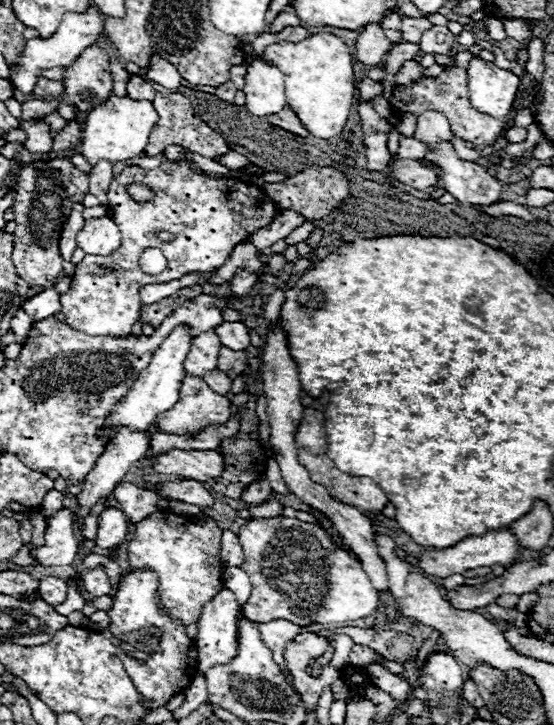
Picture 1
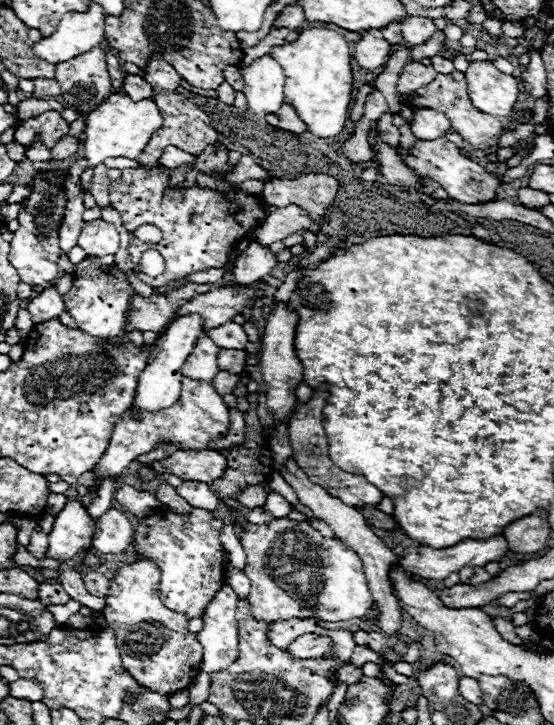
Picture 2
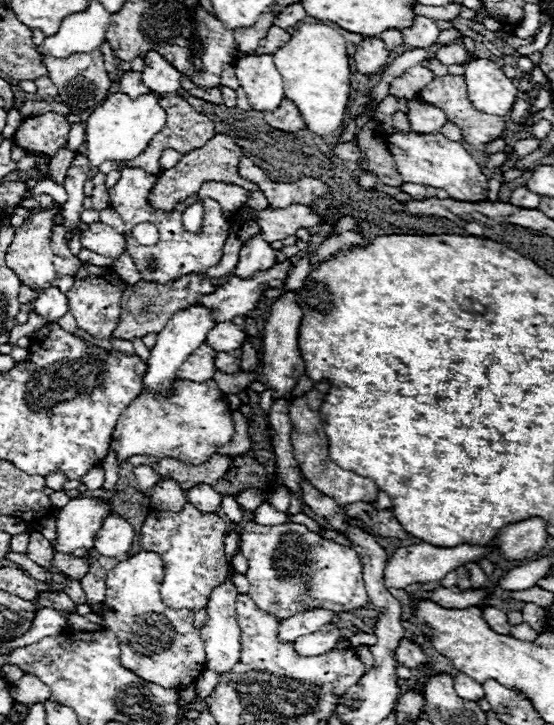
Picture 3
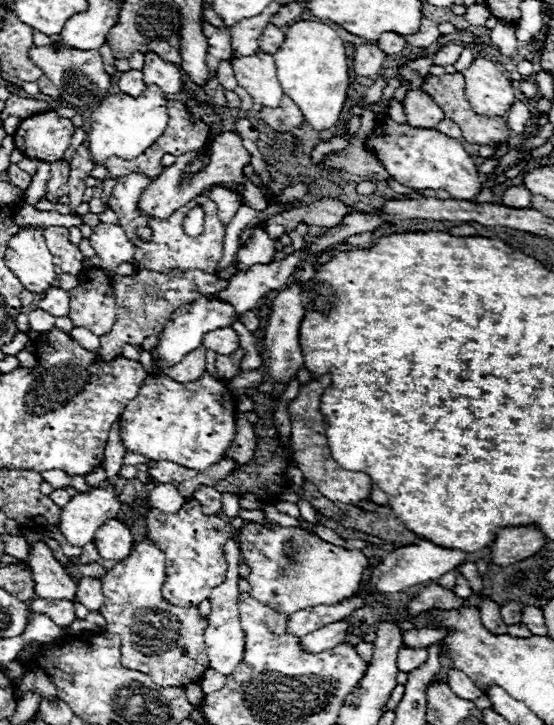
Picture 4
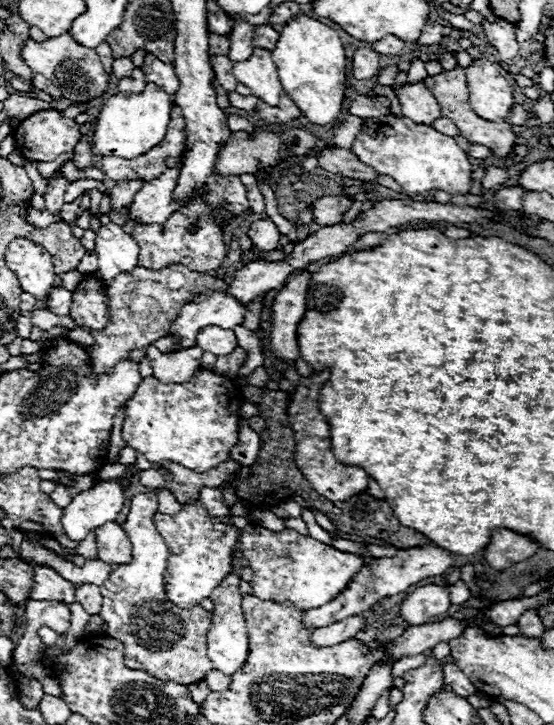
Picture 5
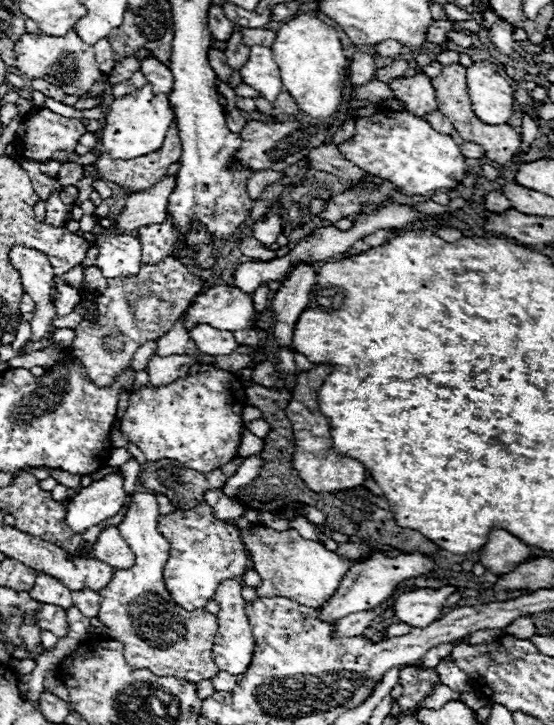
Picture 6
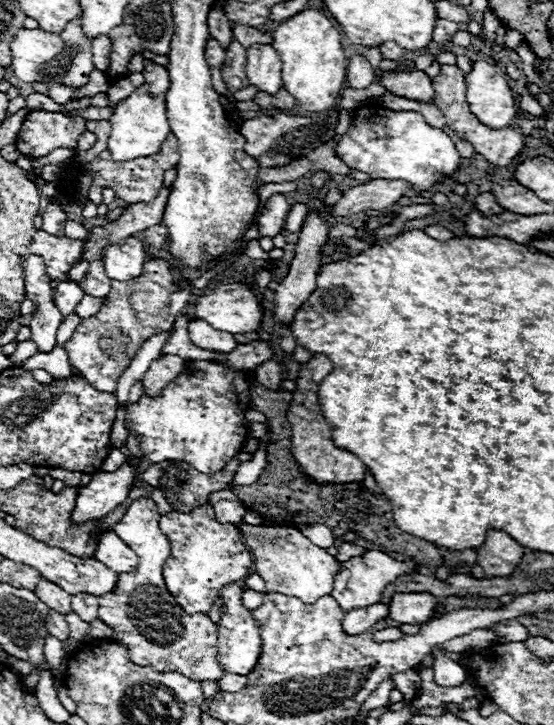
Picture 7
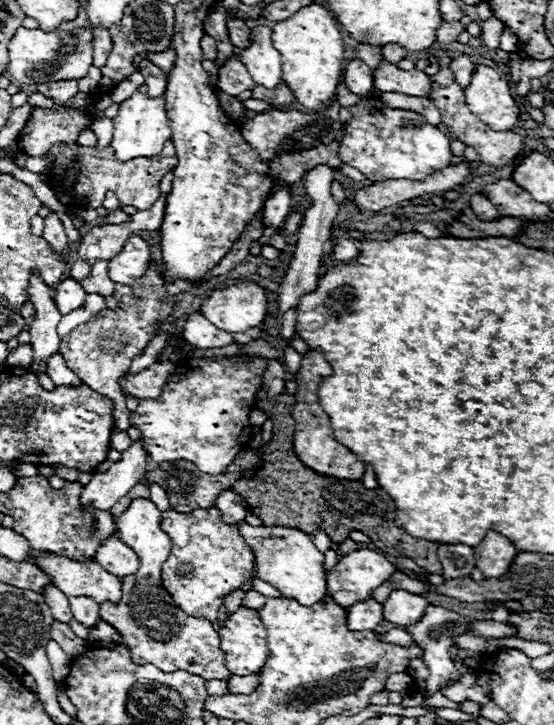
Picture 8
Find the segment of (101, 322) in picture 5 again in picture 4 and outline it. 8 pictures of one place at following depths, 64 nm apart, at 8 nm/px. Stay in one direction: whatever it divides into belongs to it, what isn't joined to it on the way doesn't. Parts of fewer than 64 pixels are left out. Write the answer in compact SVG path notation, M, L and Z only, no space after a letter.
M86 268L78 274L78 286L70 290L70 314L76 326L104 336L116 322L116 298L112 278L102 278L102 268Z

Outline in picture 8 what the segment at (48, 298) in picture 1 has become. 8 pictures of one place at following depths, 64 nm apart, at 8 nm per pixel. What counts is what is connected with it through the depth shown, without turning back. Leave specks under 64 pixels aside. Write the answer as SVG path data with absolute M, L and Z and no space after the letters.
M66 278L62 284L56 286L54 304L56 304L58 312L62 312L62 316L66 316L72 310L80 308L84 304L84 298L86 298L86 292L84 292L82 284L72 278Z

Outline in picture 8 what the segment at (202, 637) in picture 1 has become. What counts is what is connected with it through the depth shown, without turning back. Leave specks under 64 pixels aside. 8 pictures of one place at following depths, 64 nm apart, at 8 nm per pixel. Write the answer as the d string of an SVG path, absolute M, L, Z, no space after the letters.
M240 606L228 620L224 620L218 634L230 674L248 676L262 670L268 658L268 646L258 610Z

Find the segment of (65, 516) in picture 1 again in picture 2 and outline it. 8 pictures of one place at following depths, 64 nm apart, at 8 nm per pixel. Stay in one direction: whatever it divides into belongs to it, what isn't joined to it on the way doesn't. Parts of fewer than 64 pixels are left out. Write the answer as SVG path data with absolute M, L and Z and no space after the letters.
M68 502L56 514L52 532L48 534L46 558L68 562L92 542L94 528L96 524L90 520L86 508L80 502Z

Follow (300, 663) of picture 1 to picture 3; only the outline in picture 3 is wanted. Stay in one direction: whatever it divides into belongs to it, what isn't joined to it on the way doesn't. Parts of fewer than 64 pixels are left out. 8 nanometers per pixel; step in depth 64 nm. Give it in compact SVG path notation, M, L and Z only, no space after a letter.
M326 624L326 628L314 632L314 634L306 634L300 636L294 642L294 650L298 654L324 654L328 650L332 650L334 646L338 646L340 640L340 630L334 628L332 624Z

